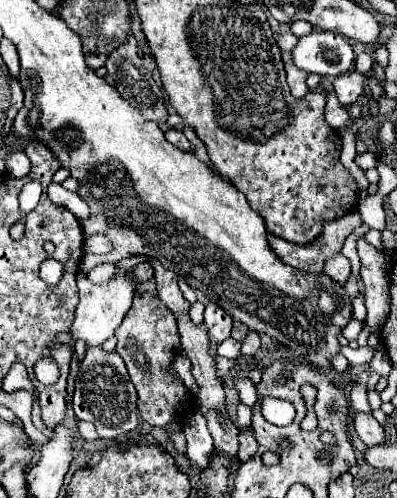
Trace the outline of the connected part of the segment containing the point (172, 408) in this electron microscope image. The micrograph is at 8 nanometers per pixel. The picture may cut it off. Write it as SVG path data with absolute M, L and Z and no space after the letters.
M135 293L133 307L127 311L123 323L115 331L115 337L117 337L117 353L123 357L129 377L137 389L137 397L139 397L137 409L141 419L147 421L151 427L165 429L171 441L175 443L175 449L185 454L183 429L169 431L169 425L173 423L175 415L191 409L191 393L173 369L173 359L181 351L175 315L159 297L151 293L143 293L143 295Z

